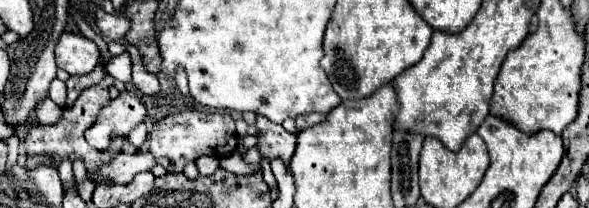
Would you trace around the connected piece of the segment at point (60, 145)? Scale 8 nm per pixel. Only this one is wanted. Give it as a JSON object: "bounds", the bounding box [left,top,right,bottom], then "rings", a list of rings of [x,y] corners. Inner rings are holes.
{"bounds":[24,76,128,178],"rings":[[[106,76],[102,82],[98,82],[98,86],[94,86],[94,90],[86,90],[78,96],[78,100],[74,102],[74,106],[64,106],[62,110],[62,116],[56,124],[50,124],[50,126],[42,126],[42,124],[36,124],[28,130],[28,136],[24,138],[24,148],[26,148],[26,154],[28,156],[50,156],[52,158],[52,166],[58,168],[60,162],[64,158],[68,158],[70,162],[74,160],[82,160],[86,164],[86,170],[98,178],[98,170],[106,164],[112,162],[112,158],[116,158],[118,154],[122,154],[122,146],[124,142],[128,142],[128,138],[122,138],[122,136],[116,136],[112,138],[110,142],[110,148],[106,152],[98,152],[96,148],[90,148],[88,142],[84,140],[84,132],[96,122],[100,110],[110,102],[108,98],[108,86],[112,86],[114,78],[112,76]]]}

